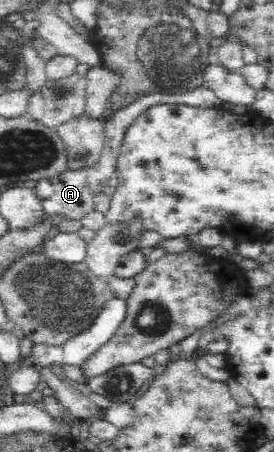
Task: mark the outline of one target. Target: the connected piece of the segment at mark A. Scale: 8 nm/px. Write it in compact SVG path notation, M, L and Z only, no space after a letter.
M205 84L199 88L192 89L183 94L159 94L151 93L140 97L139 100L134 100L118 112L116 112L105 124L105 142L100 153L98 161L92 167L82 168L79 171L66 170L59 174L54 174L49 178L40 178L36 182L34 188L36 196L42 203L45 214L61 215L67 220L82 220L88 213L94 211L93 198L106 194L110 197L116 192L116 187L119 183L119 177L116 175L116 165L120 149L124 139L124 133L130 130L132 121L140 115L144 110L150 109L152 105L158 104L182 103L190 107L203 107L210 109L221 104L221 99Z

